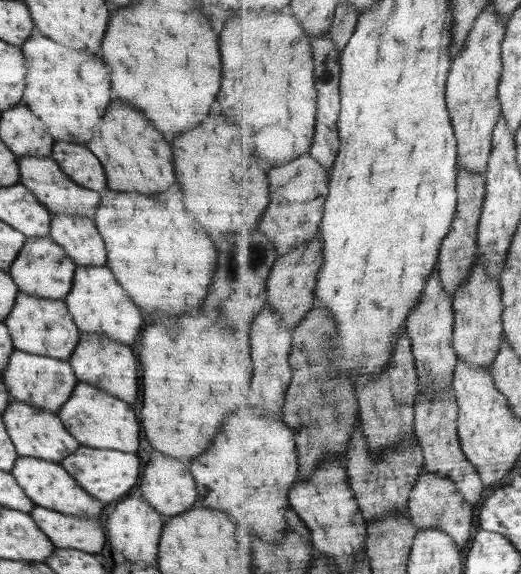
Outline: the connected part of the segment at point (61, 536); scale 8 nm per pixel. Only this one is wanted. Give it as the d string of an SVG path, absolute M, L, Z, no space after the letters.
M35 507L29 515L47 535L47 539L59 549L77 549L85 553L99 553L103 549L105 535L99 521L79 521L75 517L59 515L43 507Z

